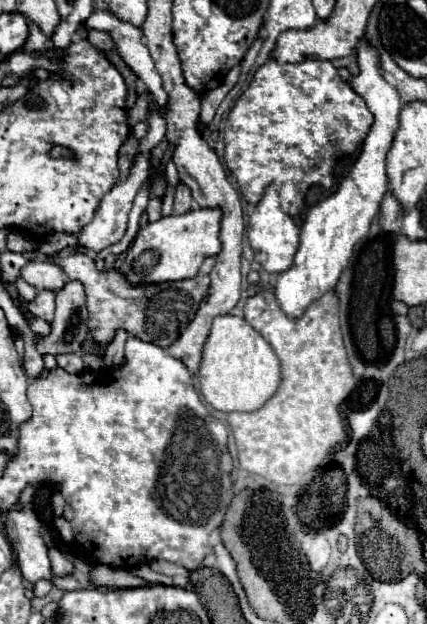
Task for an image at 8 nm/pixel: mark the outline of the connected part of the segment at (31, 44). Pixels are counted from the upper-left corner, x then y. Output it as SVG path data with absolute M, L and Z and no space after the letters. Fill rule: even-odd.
M30 25L28 27L28 39L26 39L26 43L22 45L22 49L20 51L24 51L24 53L30 53L30 55L38 55L38 53L42 53L42 51L46 51L48 49L48 37L40 31L40 27L34 27L34 25Z

